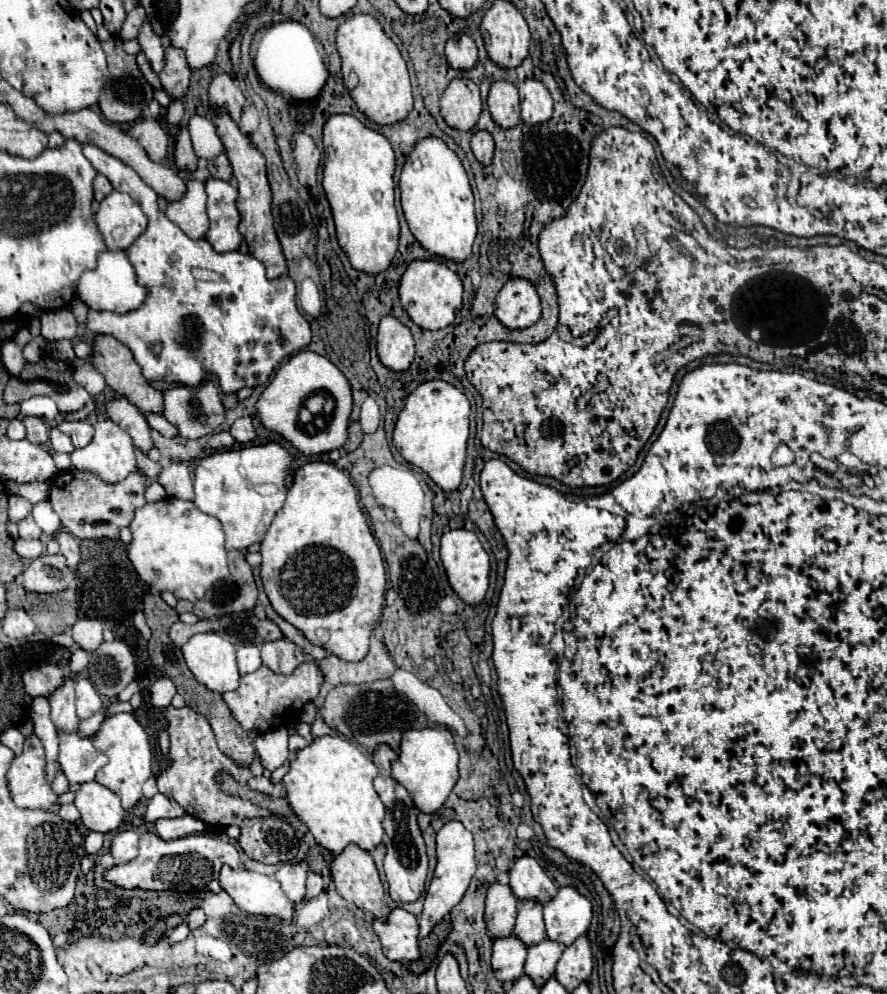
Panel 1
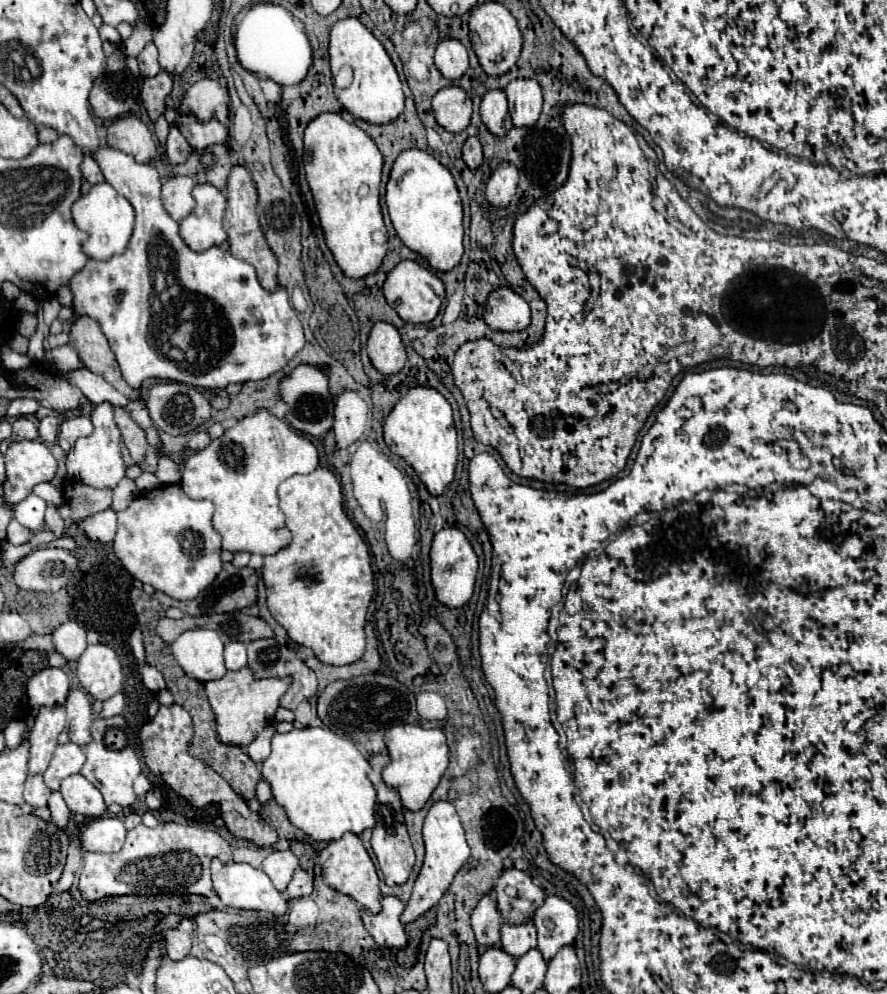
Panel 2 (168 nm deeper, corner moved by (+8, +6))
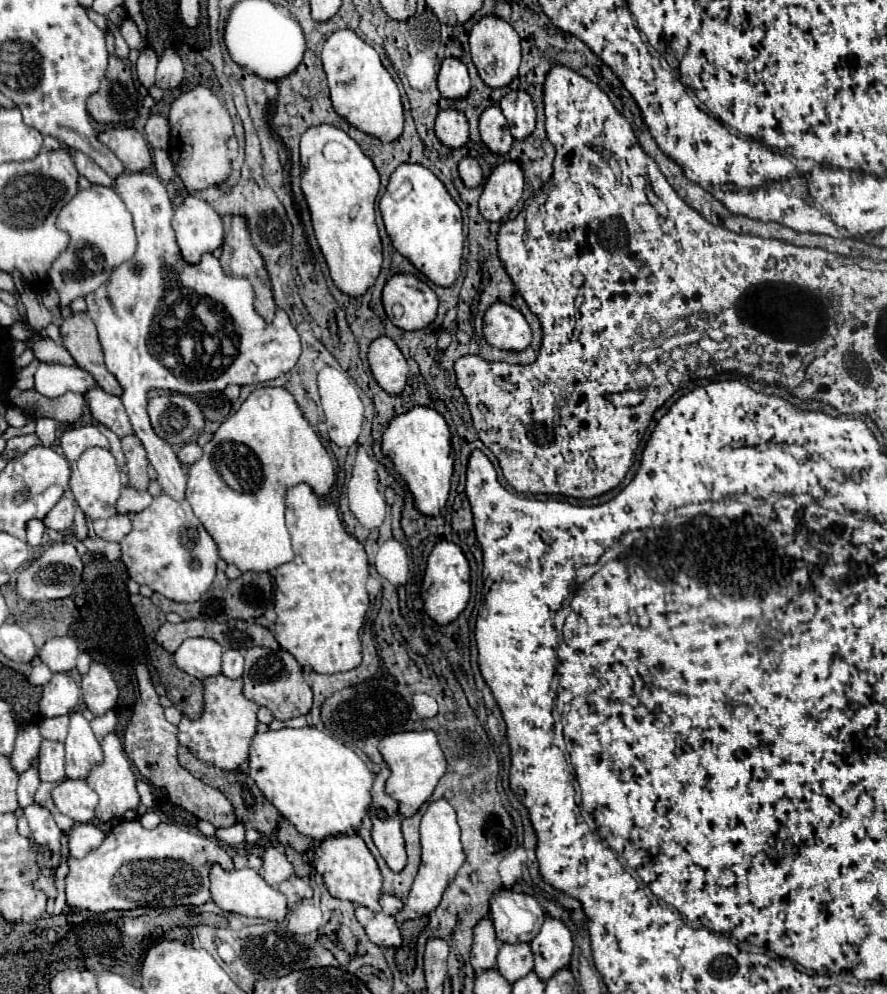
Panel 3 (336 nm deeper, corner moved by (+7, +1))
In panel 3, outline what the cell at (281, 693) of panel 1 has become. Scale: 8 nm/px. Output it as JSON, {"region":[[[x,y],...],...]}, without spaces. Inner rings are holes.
{"region":[[[225,675],[207,677],[205,685],[205,711],[191,725],[179,725],[179,743],[189,747],[193,755],[197,755],[205,763],[213,763],[219,769],[237,769],[247,757],[253,735],[257,733],[257,711],[259,705],[245,699],[243,695],[243,679],[229,679]]]}

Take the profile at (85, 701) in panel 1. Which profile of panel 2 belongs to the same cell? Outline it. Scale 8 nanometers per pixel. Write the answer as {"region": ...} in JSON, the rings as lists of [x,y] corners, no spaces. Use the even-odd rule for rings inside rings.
{"region":[[[74,688],[66,702],[66,718],[68,718],[68,738],[70,742],[84,746],[92,742],[92,710],[90,710],[90,698],[84,690]]]}

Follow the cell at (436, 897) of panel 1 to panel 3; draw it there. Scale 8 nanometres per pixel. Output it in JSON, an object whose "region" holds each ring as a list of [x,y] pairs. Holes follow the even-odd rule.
{"region":[[[445,799],[433,801],[427,807],[427,811],[421,819],[421,847],[423,847],[423,861],[421,861],[419,873],[413,881],[407,903],[395,917],[399,923],[429,915],[439,905],[443,891],[455,879],[459,867],[465,863],[465,853],[461,847],[461,829],[459,829],[457,817],[455,817],[455,809]]]}

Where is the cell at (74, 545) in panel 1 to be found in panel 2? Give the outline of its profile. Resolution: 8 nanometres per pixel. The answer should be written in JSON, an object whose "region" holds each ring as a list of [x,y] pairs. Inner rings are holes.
{"region":[[[52,502],[46,504],[46,528],[52,530],[56,536],[64,534],[64,520],[58,514],[58,506],[54,506]]]}

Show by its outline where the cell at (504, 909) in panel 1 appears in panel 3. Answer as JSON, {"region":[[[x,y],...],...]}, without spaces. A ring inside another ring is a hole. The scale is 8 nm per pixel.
{"region":[[[485,917],[473,929],[473,951],[471,951],[473,969],[479,973],[479,971],[495,967],[497,953],[499,953],[499,945],[497,945],[495,927],[493,927],[493,921]]]}

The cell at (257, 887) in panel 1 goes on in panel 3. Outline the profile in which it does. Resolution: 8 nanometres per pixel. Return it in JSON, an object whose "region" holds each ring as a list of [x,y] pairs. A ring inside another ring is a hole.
{"region":[[[235,855],[233,863],[237,869],[233,871],[223,871],[219,865],[211,867],[211,899],[223,909],[231,913],[239,913],[245,917],[261,917],[261,919],[271,919],[271,921],[283,921],[287,915],[287,899],[285,895],[267,885],[265,879],[257,873],[261,869],[261,857],[257,855]],[[251,867],[251,869],[243,869]],[[255,869],[255,871],[253,871]]]}

